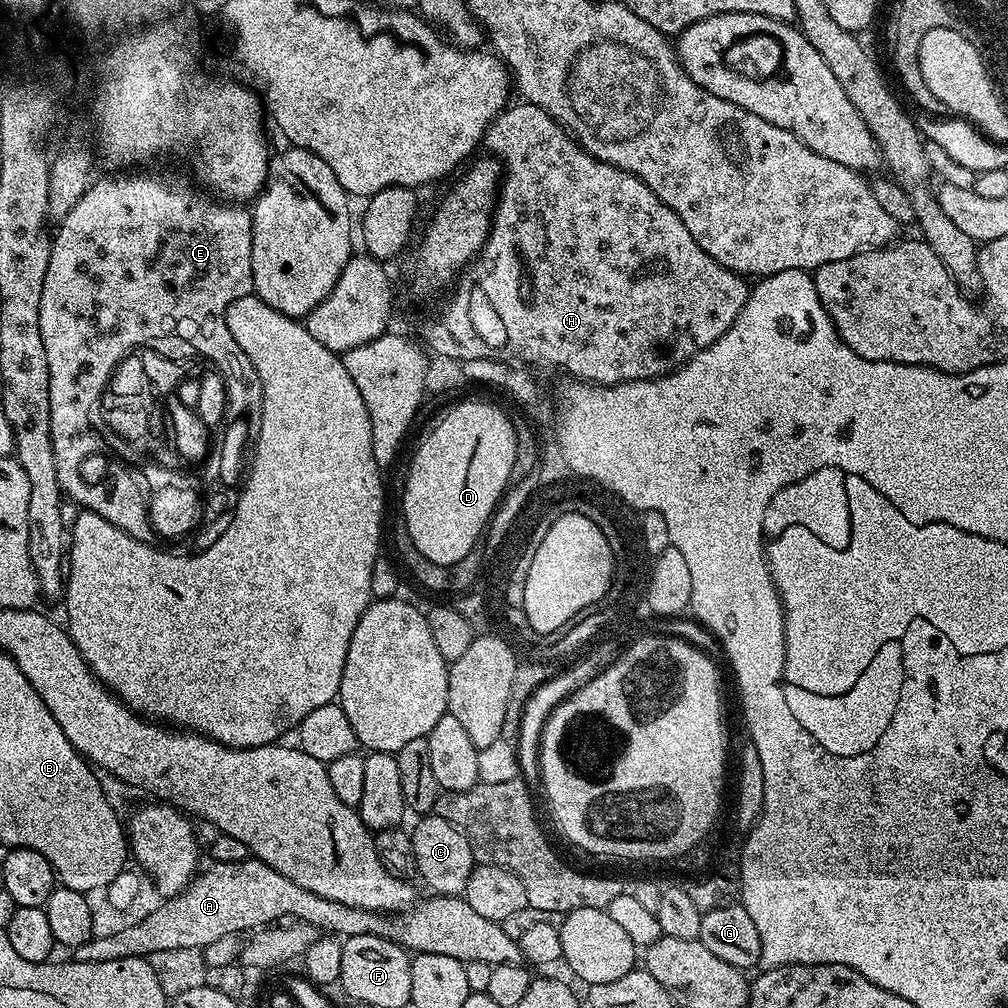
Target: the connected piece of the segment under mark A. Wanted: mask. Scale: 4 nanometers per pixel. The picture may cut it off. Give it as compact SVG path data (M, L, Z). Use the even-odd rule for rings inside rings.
M245 858L234 862L212 862L209 868L199 873L187 888L182 889L176 896L164 898L152 914L147 915L142 922L136 922L126 930L118 934L105 937L93 936L82 946L74 949L74 959L78 962L114 962L118 958L134 958L135 956L150 957L153 953L178 950L179 948L195 948L202 950L210 946L210 942L227 936L239 937L240 932L251 934L258 928L266 928L275 925L283 916L293 916L293 921L301 924L312 924L320 929L321 933L331 934L337 938L347 938L358 934L370 934L381 936L399 944L401 948L412 954L425 952L426 954L446 954L455 960L481 960L493 964L519 964L520 941L510 938L502 930L499 922L490 918L482 918L471 906L464 901L463 895L437 896L429 895L429 900L421 899L413 903L411 908L405 908L402 912L385 914L371 912L370 910L358 910L354 906L342 906L342 902L330 902L330 898L322 898L318 894L310 894L310 890L302 890L302 886L295 885L282 874L270 866L266 866L261 860Z

